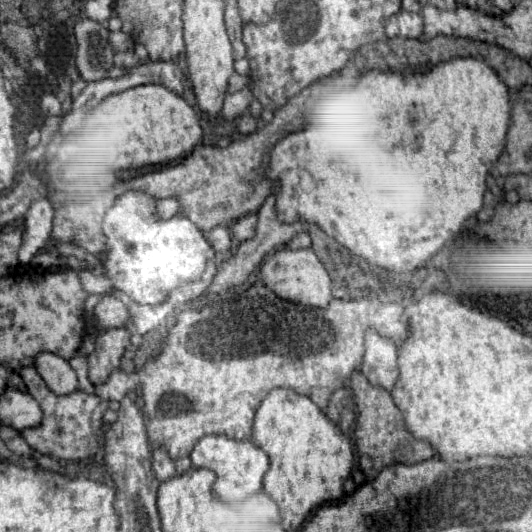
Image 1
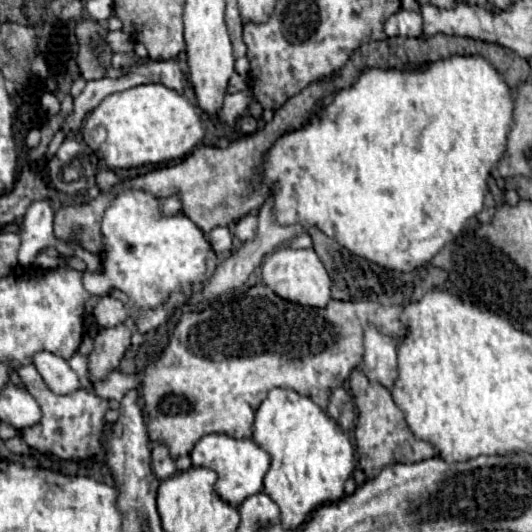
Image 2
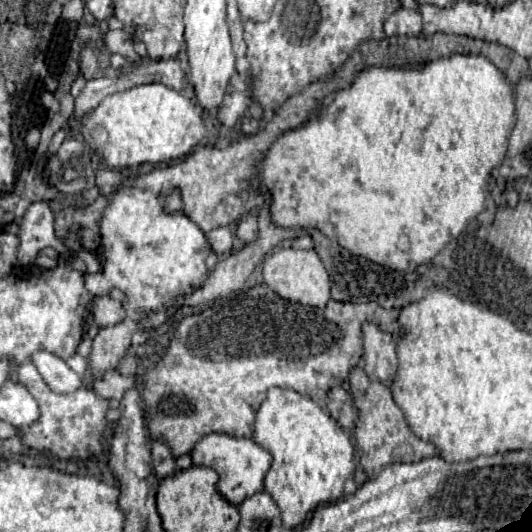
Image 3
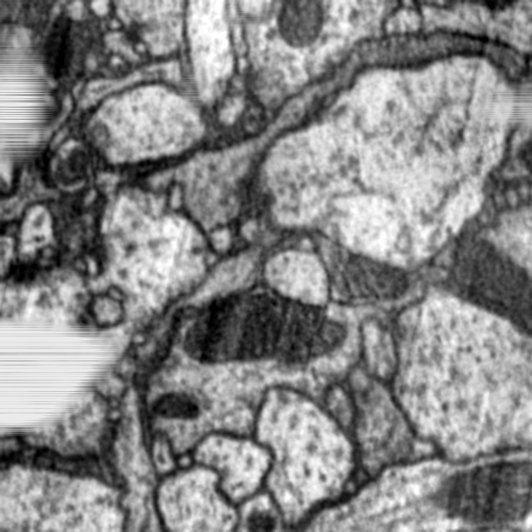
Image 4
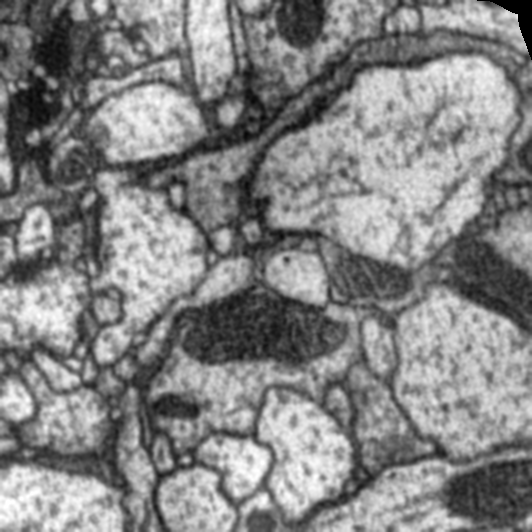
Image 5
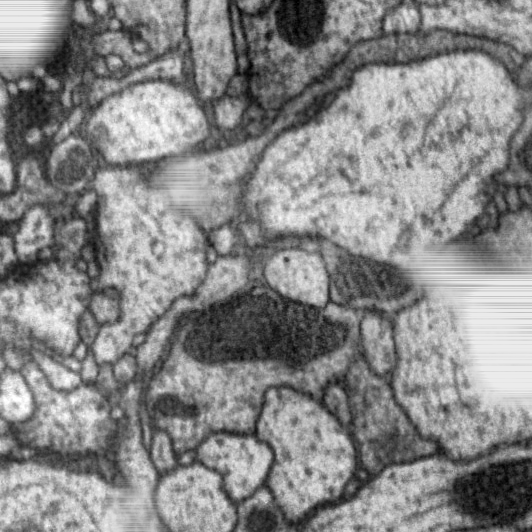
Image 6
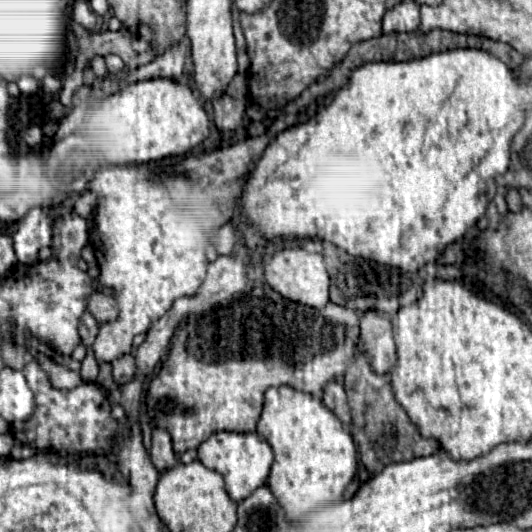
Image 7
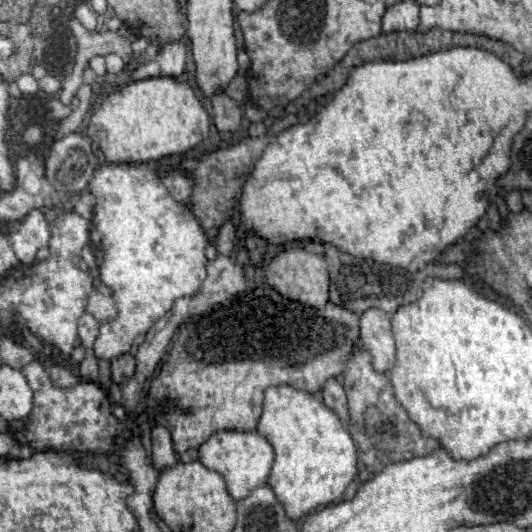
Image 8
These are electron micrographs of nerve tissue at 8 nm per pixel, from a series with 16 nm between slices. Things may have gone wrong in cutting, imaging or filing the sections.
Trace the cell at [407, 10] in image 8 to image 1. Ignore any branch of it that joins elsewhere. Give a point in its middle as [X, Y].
[409, 25]

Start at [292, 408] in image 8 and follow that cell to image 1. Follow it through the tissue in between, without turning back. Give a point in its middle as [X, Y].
[310, 459]

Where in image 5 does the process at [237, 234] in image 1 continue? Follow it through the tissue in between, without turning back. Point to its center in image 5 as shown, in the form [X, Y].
[253, 234]

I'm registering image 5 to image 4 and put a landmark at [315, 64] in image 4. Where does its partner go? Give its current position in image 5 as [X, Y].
[315, 64]

